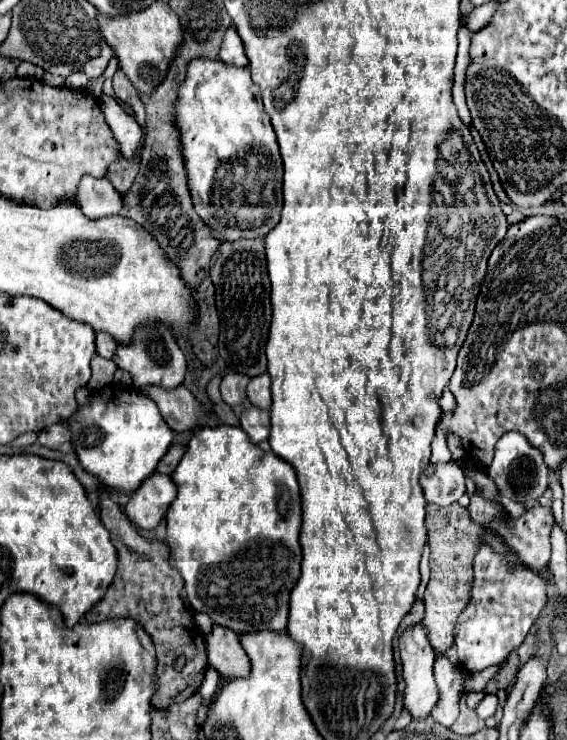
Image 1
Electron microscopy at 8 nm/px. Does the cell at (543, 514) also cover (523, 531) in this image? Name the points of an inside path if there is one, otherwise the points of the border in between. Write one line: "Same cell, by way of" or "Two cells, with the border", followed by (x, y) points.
Same cell, by way of (529, 537)

